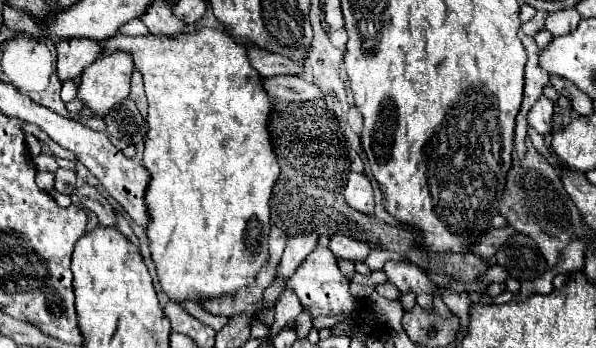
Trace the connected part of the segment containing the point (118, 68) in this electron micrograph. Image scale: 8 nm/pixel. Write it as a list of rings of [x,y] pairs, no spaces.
[[[104,52],[82,72],[78,98],[84,100],[86,108],[94,110],[102,118],[112,106],[120,104],[128,96],[132,72],[134,64],[130,54]]]

